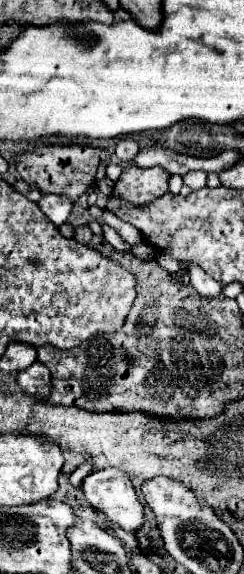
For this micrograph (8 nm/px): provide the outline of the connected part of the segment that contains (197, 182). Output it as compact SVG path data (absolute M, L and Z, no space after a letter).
M202 170L188 172L188 174L184 176L184 184L186 184L186 186L190 186L192 190L200 190L200 188L204 188L204 186L206 186L206 176L208 176L208 174L204 174Z

